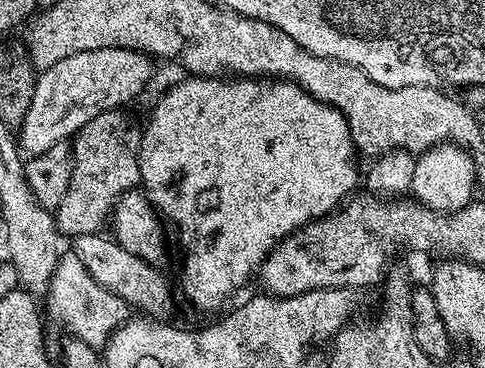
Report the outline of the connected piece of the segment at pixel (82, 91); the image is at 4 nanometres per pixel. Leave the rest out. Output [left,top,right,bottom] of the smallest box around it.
[16,47,150,156]

